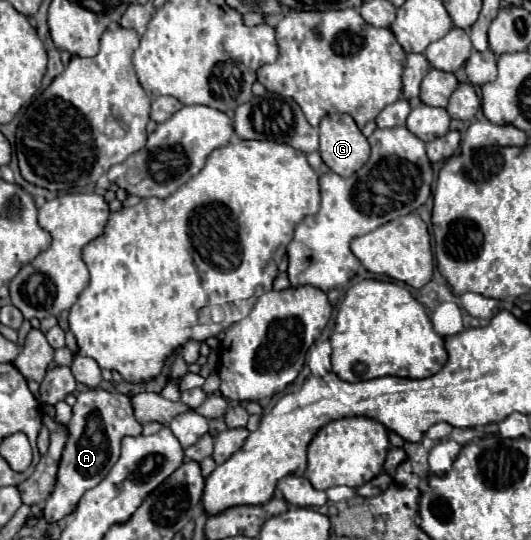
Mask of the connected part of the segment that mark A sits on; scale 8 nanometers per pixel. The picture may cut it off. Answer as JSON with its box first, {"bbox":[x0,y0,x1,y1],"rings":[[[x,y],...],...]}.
{"bbox":[44,389,142,523],"rings":[[[88,389],[78,393],[76,405],[72,407],[72,419],[68,423],[68,441],[58,465],[56,485],[44,503],[44,519],[56,523],[70,515],[80,497],[96,487],[112,469],[120,457],[120,441],[126,435],[142,435],[142,425],[134,417],[132,401],[128,395],[108,393],[104,389]]]}

